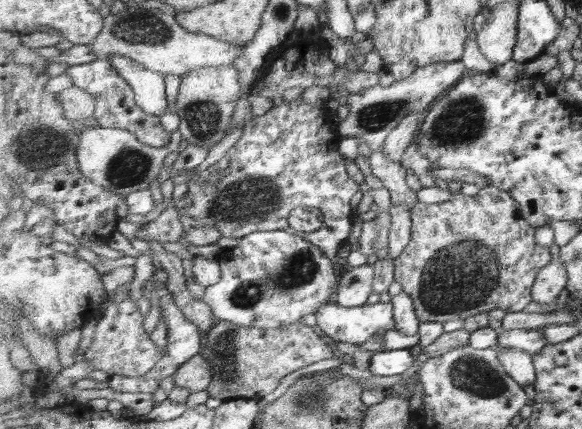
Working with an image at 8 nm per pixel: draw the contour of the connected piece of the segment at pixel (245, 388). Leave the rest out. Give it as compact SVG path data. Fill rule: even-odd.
M220 321L210 331L202 333L202 356L210 362L213 382L207 390L210 398L224 401L238 399L260 400L272 394L280 380L300 368L320 360L336 358L334 348L316 330L306 324L294 323L280 329L240 328L237 324Z

